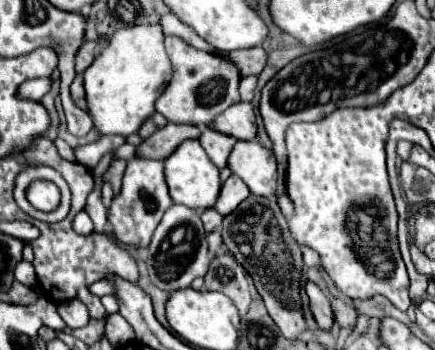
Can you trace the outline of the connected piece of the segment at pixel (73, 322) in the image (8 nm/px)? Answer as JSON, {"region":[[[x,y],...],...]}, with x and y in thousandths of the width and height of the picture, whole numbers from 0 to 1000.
{"region":[[[168,857],[168,863],[140,863],[131,874],[131,886],[136,886],[140,909],[154,920],[154,931],[163,940],[189,934],[195,926],[195,909],[205,906],[200,880],[191,863],[177,863],[177,857]]]}

